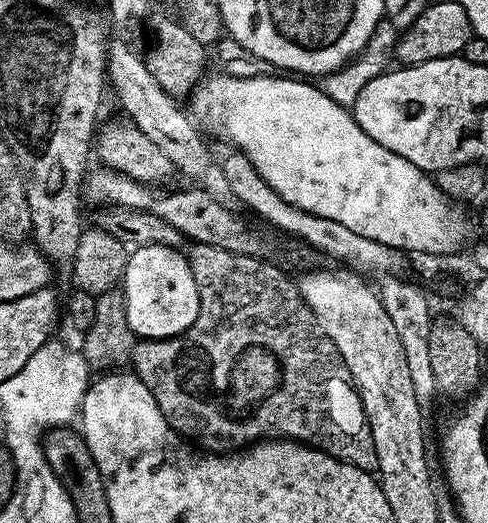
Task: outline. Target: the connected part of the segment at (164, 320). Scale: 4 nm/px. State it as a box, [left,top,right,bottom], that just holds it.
[120,244,198,339]

